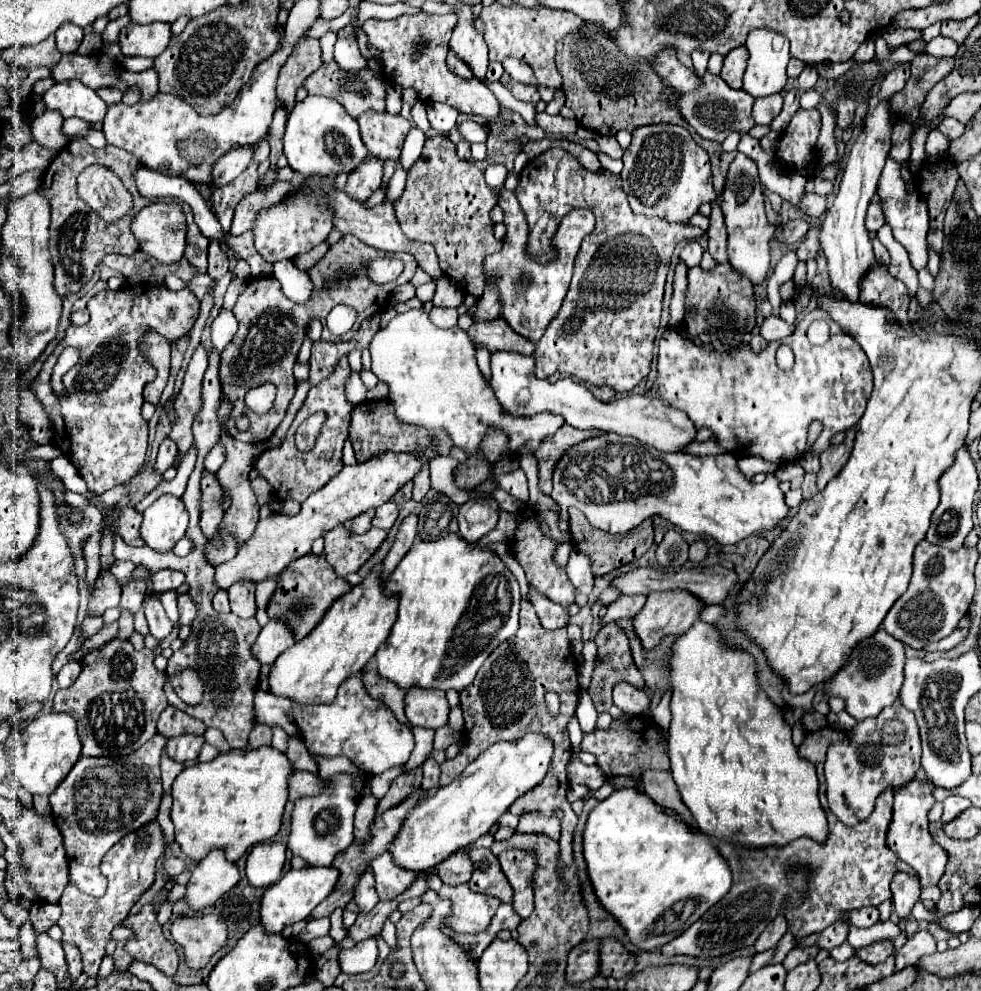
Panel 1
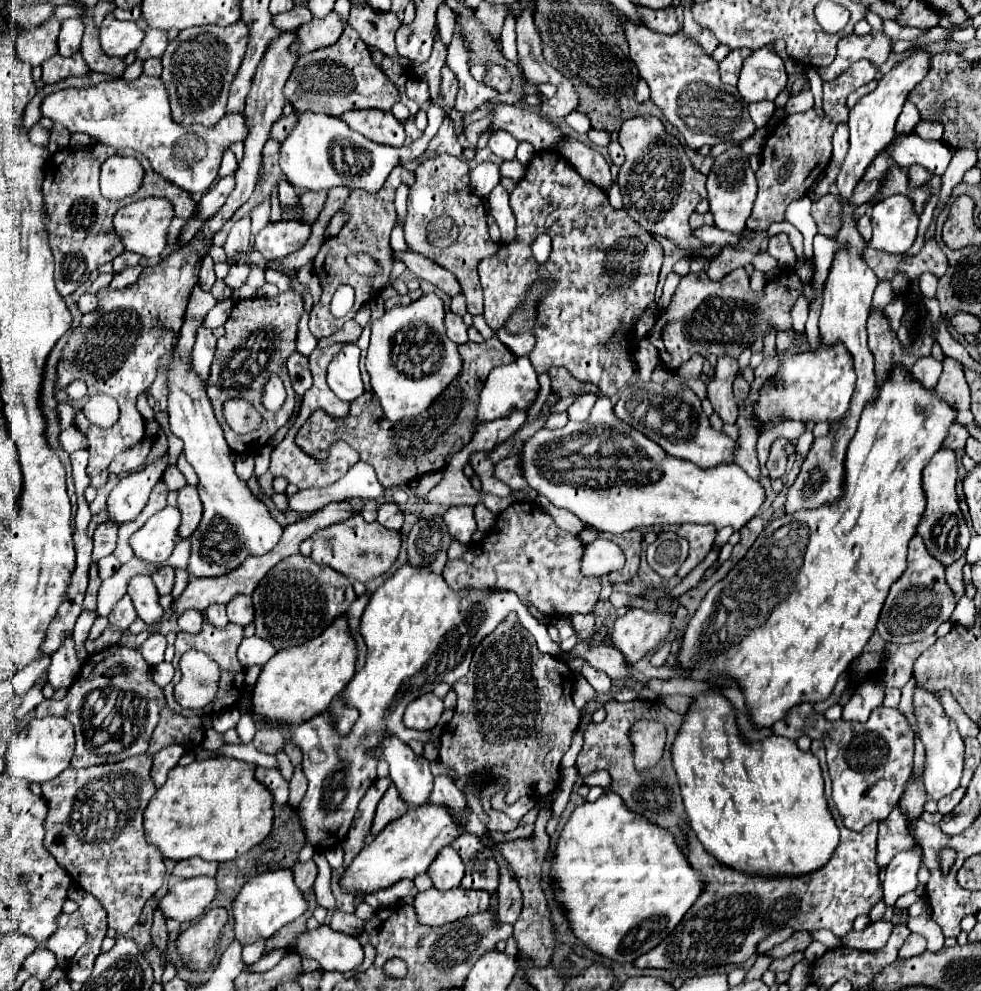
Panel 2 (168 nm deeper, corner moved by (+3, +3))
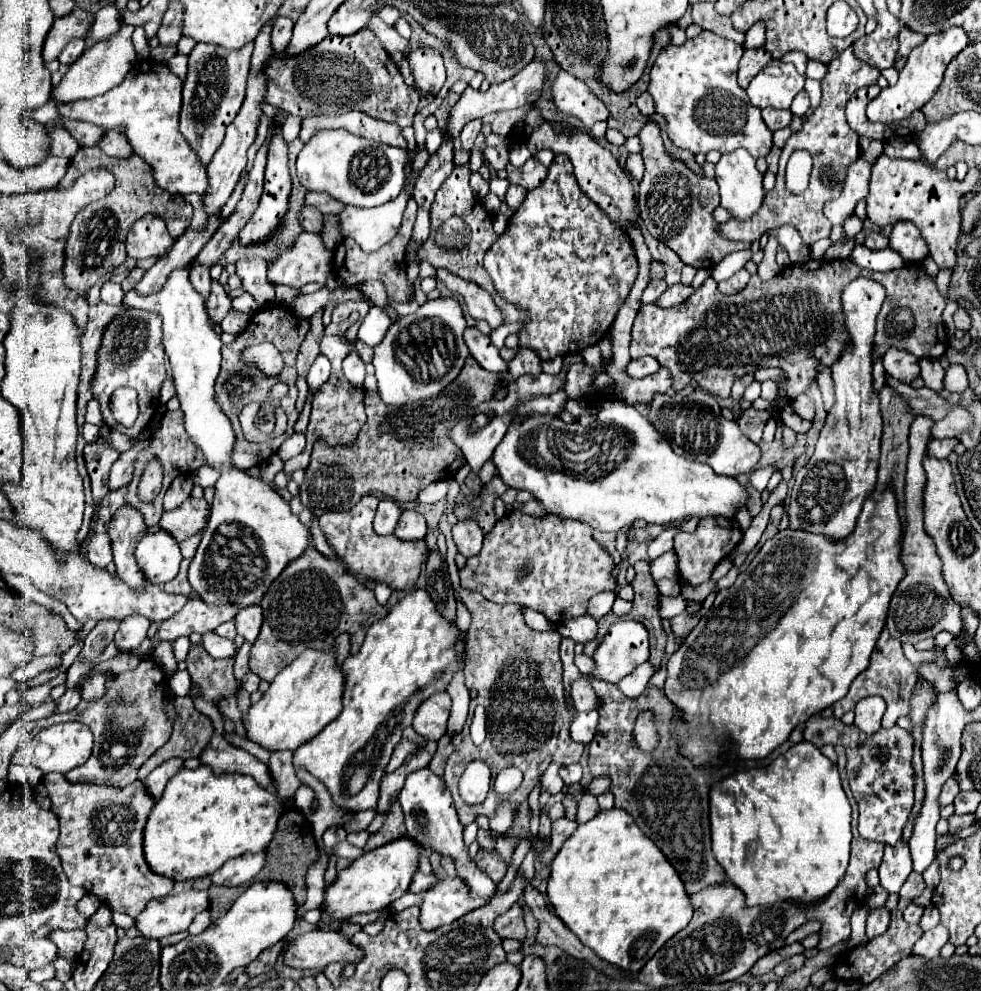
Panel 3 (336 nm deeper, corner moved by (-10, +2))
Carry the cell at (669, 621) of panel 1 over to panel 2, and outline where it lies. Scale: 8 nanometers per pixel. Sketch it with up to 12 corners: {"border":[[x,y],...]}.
{"border":[[630,609],[606,645],[626,665],[670,633],[670,613]]}

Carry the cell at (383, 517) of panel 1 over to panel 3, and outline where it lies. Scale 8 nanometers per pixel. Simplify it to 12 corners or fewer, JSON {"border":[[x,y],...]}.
{"border":[[401,512],[395,536],[423,540],[427,534],[423,514]]}

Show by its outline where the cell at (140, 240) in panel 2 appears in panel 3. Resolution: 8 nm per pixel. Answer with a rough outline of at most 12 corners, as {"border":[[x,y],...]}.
{"border":[[145,214],[127,234],[135,260],[159,258],[173,246],[161,216]]}

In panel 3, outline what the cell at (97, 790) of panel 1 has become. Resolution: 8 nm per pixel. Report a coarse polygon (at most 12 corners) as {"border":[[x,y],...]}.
{"border":[[45,774],[73,886],[137,918],[173,888],[147,868],[155,802]]}

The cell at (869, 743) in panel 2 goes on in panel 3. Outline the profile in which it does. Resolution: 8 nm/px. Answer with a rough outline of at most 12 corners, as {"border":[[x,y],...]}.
{"border":[[811,716],[843,744],[859,834],[895,844],[913,808],[913,736]]}

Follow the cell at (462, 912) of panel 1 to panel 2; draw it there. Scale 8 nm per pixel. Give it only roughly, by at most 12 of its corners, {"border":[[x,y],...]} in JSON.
{"border":[[432,887],[414,897],[430,927],[486,911],[486,891]]}

